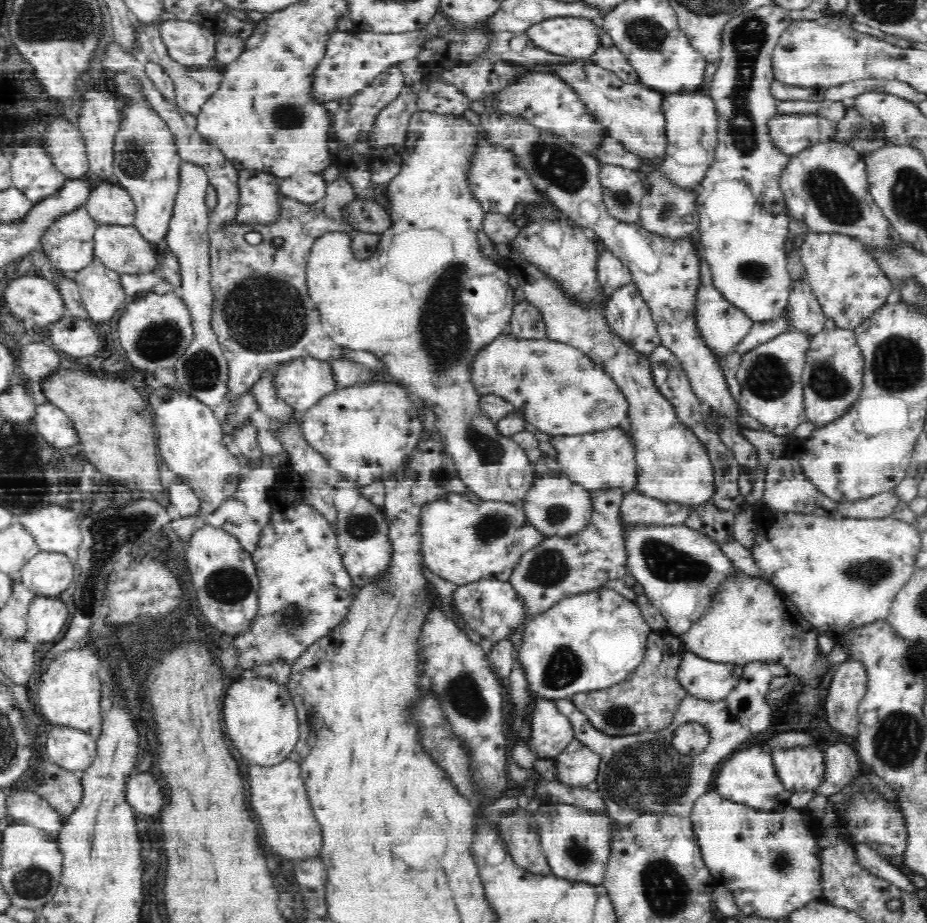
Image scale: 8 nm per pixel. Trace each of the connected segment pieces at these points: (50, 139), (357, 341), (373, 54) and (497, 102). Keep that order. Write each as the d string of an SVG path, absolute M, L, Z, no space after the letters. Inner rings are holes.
M55 119L45 129L44 146L56 170L67 179L86 179L89 173L89 160L85 149L85 139L78 127L70 119Z
M426 110L416 111L408 124L407 139L404 142L405 151L401 155L403 160L401 173L392 182L383 187L387 191L389 208L391 209L389 215L393 222L393 228L381 234L381 241L376 254L371 256L370 260L366 260L366 262L361 262L354 258L349 248L350 235L328 233L324 237L318 238L317 241L314 241L307 268L307 289L309 290L311 299L314 301L315 307L318 309L321 325L325 333L330 337L330 340L348 350L373 352L386 363L387 372L392 378L397 380L400 386L411 392L411 394L417 395L417 398L424 398L426 402L432 403L433 410L436 410L434 423L440 427L441 434L444 434L445 441L448 443L448 451L454 456L454 461L458 464L458 471L462 475L462 481L465 482L468 489L484 502L502 502L507 505L518 505L526 502L530 490L538 484L537 468L530 463L526 452L520 449L511 438L507 439L500 436L494 425L490 425L484 417L478 417L478 400L480 400L480 396L474 392L474 387L470 385L470 377L467 376L467 364L470 363L471 355L479 347L492 342L503 331L509 330L510 313L512 312L512 288L507 284L508 273L493 264L491 260L484 258L476 238L476 232L480 228L480 225L483 224L487 213L482 203L477 199L476 194L473 193L472 185L472 168L476 165L480 142L479 136L479 126L472 124L472 122L463 117L456 117L452 114L435 114ZM473 318L476 318L480 324L490 322L490 332L482 334L482 338L474 338Z
M438 14L428 27L413 33L376 34L362 31L338 31L330 37L328 54L315 74L314 96L320 101L339 100L367 89L388 67L417 58L423 36L440 26Z
M534 70L520 79L508 90L502 91L494 99L471 102L471 109L478 112L501 110L526 117L530 123L563 136L568 142L595 155L605 134L598 124L586 113L586 107L579 101L574 89L554 72Z

